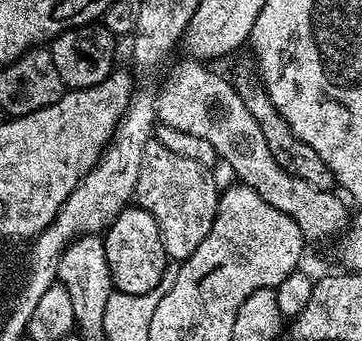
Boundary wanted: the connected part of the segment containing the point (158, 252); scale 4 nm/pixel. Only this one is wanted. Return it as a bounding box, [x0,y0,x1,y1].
[104,207,168,295]

